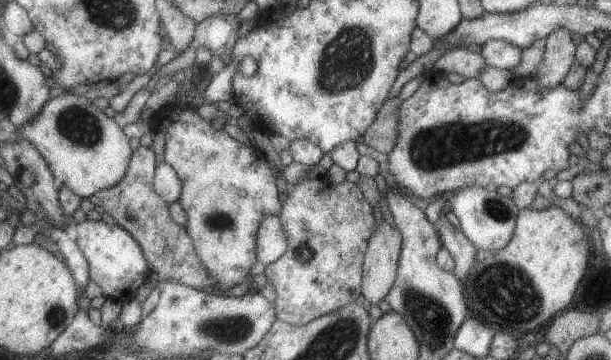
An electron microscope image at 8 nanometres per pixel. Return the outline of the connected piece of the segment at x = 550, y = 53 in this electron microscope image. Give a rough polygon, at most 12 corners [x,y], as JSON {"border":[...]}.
{"border":[[557,27],[547,37],[534,74],[541,89],[564,82],[576,61],[571,31]]}

